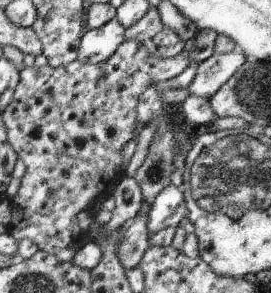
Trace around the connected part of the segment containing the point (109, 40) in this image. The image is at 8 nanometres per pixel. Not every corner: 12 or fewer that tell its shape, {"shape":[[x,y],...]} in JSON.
{"shape":[[115,18],[84,34],[77,60],[101,64],[124,42]]}

